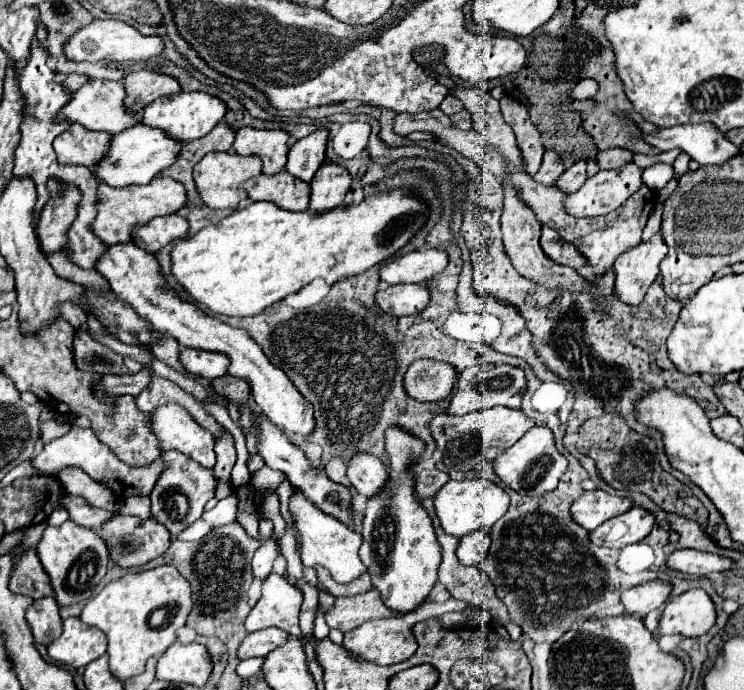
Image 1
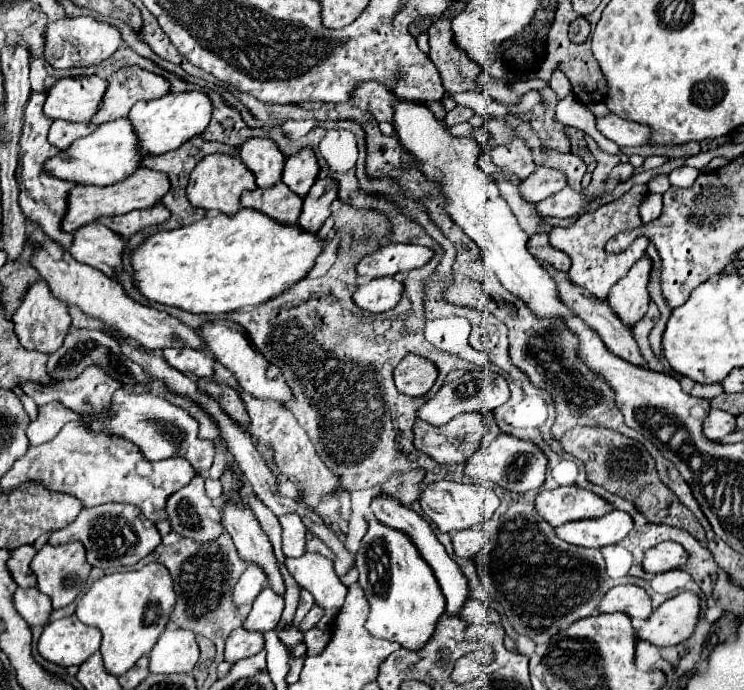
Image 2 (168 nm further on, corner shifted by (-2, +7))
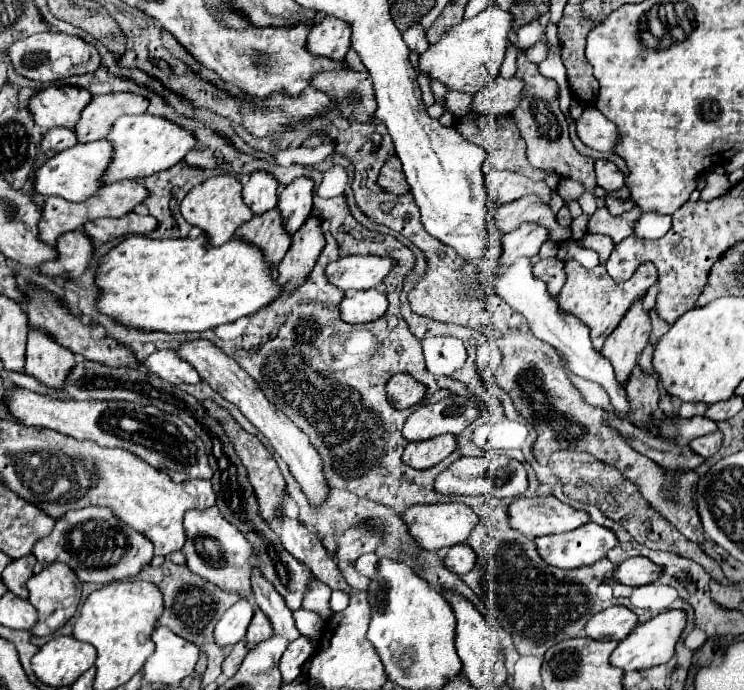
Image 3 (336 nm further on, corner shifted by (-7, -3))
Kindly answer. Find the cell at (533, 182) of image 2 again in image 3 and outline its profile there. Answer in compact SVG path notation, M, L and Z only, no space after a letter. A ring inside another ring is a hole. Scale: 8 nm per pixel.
M520 198L520 202L510 202L508 206L500 206L488 216L488 222L492 224L492 230L508 234L516 230L524 222L532 222L538 226L544 226L548 230L548 240L562 242L570 238L568 228L560 228L556 222L554 212L542 204L538 198Z

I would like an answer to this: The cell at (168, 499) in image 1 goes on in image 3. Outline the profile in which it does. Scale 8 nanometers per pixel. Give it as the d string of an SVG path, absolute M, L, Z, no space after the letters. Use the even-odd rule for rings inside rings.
M216 506L208 508L204 514L200 512L188 512L184 516L184 528L188 534L188 542L184 546L184 554L188 560L188 568L204 578L206 582L212 582L214 586L234 592L240 598L250 598L250 574L252 568L258 568L260 562L256 558L256 552L252 550L252 544L232 526L228 520L222 518L222 514L216 510Z

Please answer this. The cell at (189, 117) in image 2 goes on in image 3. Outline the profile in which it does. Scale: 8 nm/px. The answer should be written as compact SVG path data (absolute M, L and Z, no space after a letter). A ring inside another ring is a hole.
M152 114L118 118L106 138L114 146L112 160L106 172L102 174L102 182L106 184L118 182L118 180L138 180L138 178L146 178L156 172L168 170L170 166L178 164L196 144L196 138L190 132L182 130L174 122L168 122L166 118L152 116Z

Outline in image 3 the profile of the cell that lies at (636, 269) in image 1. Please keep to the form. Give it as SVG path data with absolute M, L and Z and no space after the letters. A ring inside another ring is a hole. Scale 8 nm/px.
M636 302L632 310L624 316L624 322L608 336L608 342L604 344L602 356L610 360L616 372L616 380L620 386L626 386L630 372L638 364L638 356L648 344L650 336L650 318L648 312L644 312L642 302Z

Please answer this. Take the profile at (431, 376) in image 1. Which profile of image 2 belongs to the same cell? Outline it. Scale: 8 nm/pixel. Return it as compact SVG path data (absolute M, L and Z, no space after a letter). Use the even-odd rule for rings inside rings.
M415 354L405 356L393 372L399 392L407 396L425 396L433 388L437 374L439 370L431 360Z

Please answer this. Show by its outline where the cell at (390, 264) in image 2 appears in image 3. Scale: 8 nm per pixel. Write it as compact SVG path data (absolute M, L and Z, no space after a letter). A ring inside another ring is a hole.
M342 256L326 266L326 278L342 292L370 290L380 286L384 276L394 268L390 258L380 256Z

